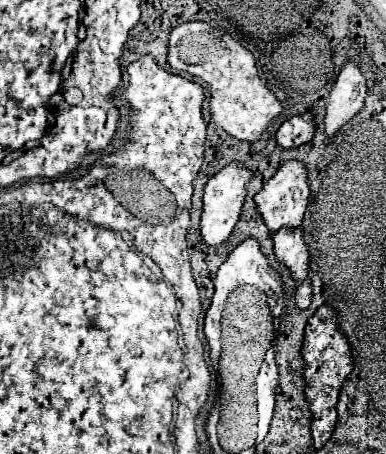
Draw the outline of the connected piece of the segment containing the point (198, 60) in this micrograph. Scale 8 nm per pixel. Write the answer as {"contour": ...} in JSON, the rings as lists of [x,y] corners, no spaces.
{"contour":[[[183,22],[175,26],[167,40],[167,62],[173,70],[193,74],[209,86],[211,120],[237,140],[259,140],[267,124],[281,112],[281,104],[257,74],[253,54],[231,36],[219,34],[207,22]]]}

